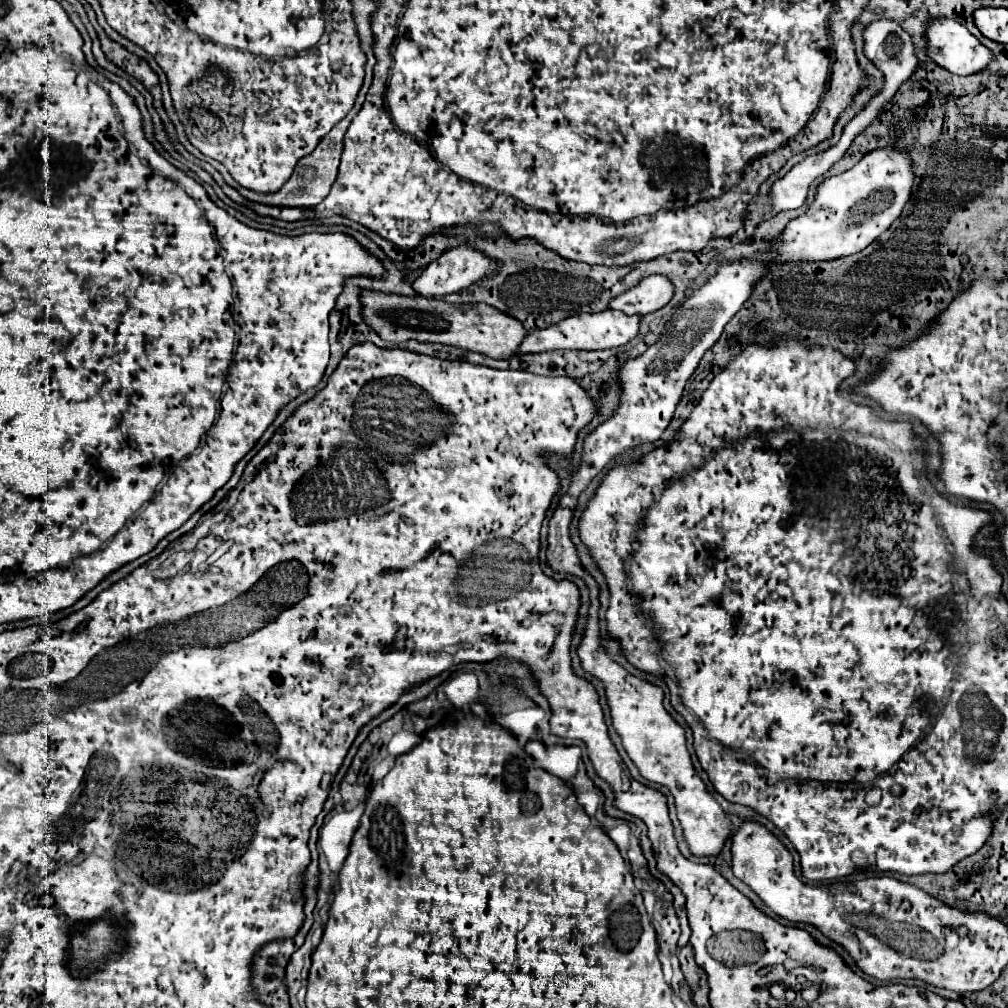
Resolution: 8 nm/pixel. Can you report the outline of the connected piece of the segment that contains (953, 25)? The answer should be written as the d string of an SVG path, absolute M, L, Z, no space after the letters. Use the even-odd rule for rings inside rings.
M934 19L926 29L926 37L928 57L956 75L980 73L994 59L986 45L952 19Z

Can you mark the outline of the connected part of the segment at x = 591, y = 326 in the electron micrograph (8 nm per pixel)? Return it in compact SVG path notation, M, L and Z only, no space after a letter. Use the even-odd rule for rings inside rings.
M602 311L602 313L580 313L574 317L564 319L562 323L556 323L546 329L536 329L528 333L528 337L520 345L522 353L542 353L542 351L554 351L554 349L582 349L582 351L602 351L626 345L638 335L642 315L624 315L622 311Z

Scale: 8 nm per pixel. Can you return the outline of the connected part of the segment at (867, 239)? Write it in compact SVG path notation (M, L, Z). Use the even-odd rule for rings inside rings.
M876 149L870 151L862 157L860 163L856 163L852 169L848 169L842 175L828 177L822 185L818 185L816 201L810 205L810 209L790 221L780 237L774 239L776 251L778 251L778 261L824 261L824 259L838 259L846 255L860 253L866 249L872 241L876 241L904 211L906 203L912 197L912 187L914 187L914 167L912 167L912 157L908 149Z

